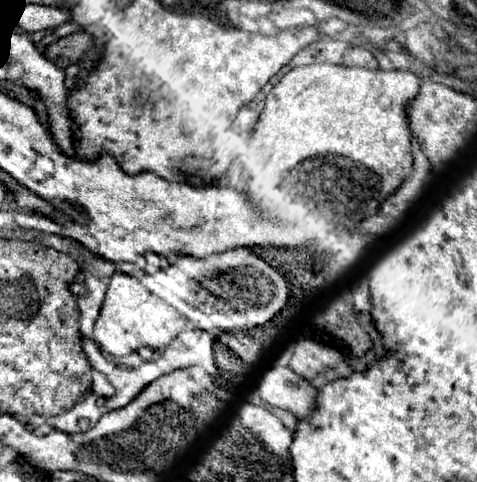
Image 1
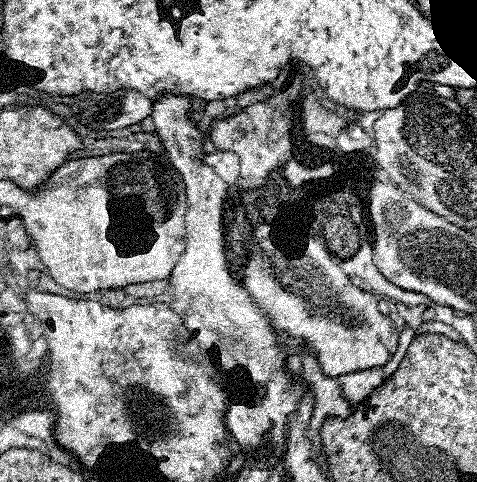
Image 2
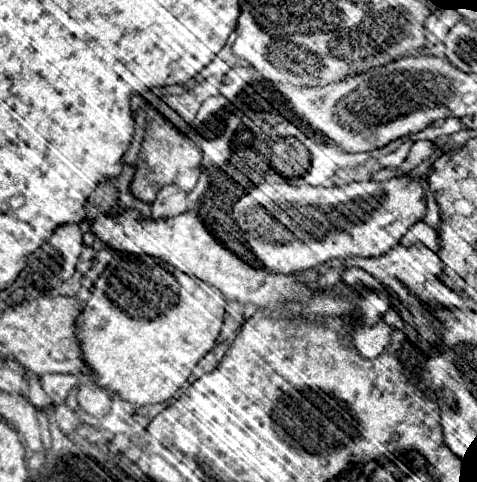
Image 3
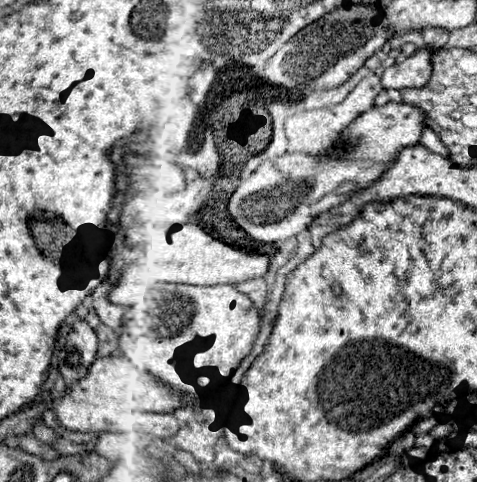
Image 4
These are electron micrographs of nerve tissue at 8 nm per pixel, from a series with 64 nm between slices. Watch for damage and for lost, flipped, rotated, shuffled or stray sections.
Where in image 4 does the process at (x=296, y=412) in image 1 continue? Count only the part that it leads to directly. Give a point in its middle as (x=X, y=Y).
(x=201, y=81)

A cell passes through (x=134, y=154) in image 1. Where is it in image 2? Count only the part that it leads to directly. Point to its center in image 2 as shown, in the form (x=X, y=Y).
(x=135, y=389)

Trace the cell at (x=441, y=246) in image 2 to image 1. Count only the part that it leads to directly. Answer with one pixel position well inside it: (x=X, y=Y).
(x=183, y=420)

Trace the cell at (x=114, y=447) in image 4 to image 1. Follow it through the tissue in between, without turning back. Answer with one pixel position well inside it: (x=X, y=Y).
(x=328, y=134)

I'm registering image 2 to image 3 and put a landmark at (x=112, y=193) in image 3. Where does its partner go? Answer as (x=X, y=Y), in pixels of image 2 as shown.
(x=199, y=113)

